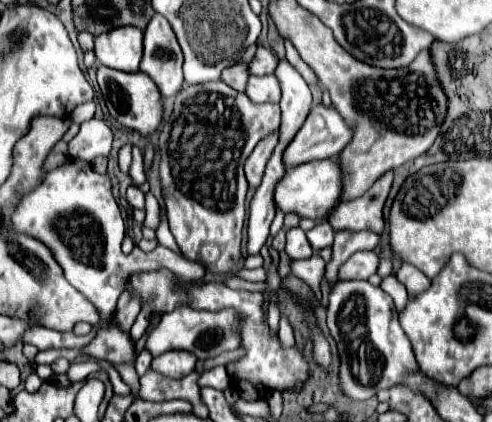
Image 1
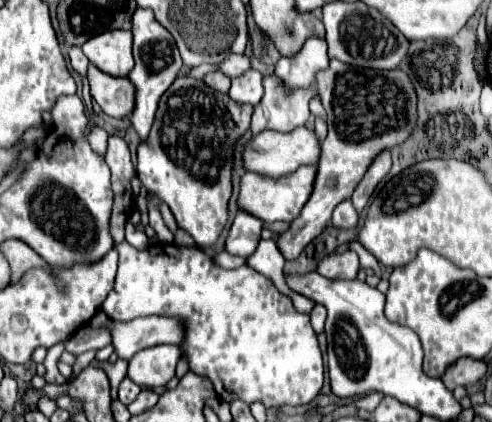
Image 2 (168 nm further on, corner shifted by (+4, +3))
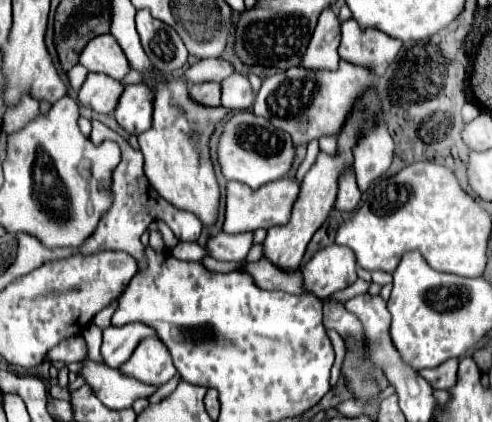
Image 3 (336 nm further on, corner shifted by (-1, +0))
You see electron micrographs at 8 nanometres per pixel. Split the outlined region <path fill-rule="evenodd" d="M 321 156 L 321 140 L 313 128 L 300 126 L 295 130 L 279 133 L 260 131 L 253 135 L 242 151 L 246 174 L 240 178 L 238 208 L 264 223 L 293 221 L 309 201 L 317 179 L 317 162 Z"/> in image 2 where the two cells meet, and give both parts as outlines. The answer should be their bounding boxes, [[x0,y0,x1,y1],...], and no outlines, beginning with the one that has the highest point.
[[242,126,321,178],[238,165,317,223]]

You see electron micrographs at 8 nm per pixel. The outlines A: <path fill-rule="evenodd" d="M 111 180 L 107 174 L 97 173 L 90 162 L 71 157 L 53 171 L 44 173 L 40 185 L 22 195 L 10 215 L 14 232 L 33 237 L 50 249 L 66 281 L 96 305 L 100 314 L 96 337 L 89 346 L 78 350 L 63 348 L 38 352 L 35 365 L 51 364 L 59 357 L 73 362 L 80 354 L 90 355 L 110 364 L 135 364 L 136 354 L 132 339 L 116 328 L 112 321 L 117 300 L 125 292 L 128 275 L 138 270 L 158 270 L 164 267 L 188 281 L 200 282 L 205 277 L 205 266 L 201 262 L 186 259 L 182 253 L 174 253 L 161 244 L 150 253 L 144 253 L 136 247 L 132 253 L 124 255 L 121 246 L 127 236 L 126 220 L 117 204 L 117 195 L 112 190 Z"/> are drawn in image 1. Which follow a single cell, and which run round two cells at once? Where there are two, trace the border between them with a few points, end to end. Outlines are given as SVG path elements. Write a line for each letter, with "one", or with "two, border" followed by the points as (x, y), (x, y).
A: one

